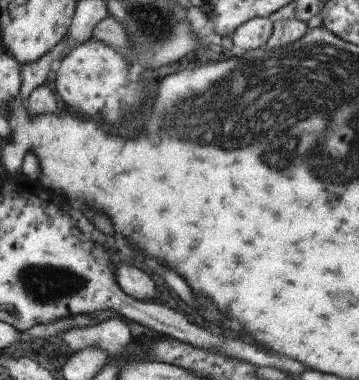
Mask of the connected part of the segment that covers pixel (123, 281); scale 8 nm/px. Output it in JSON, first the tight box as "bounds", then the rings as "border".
{"bounds":[115,266,159,300],"border":[[[119,266],[115,270],[115,280],[117,280],[119,288],[125,294],[133,296],[135,300],[151,300],[159,294],[155,284],[151,282],[151,278],[149,280],[147,278],[149,276],[143,270],[135,268],[135,266]]]}

